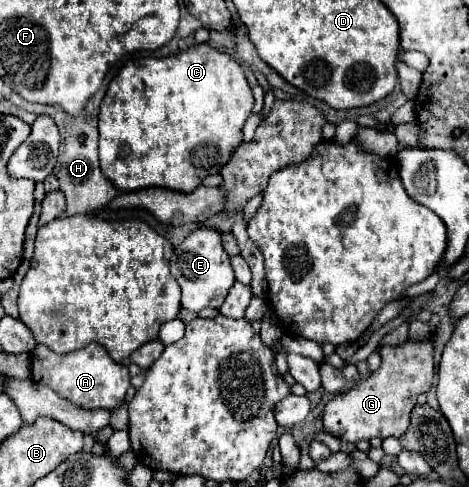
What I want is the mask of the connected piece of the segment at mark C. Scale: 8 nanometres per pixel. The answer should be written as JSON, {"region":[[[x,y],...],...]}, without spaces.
{"region":[[[195,44],[185,52],[165,58],[127,62],[111,80],[99,112],[99,158],[101,172],[119,190],[149,186],[181,192],[195,190],[209,174],[219,174],[243,142],[241,128],[253,110],[253,98],[243,68],[235,58],[209,44]]]}

